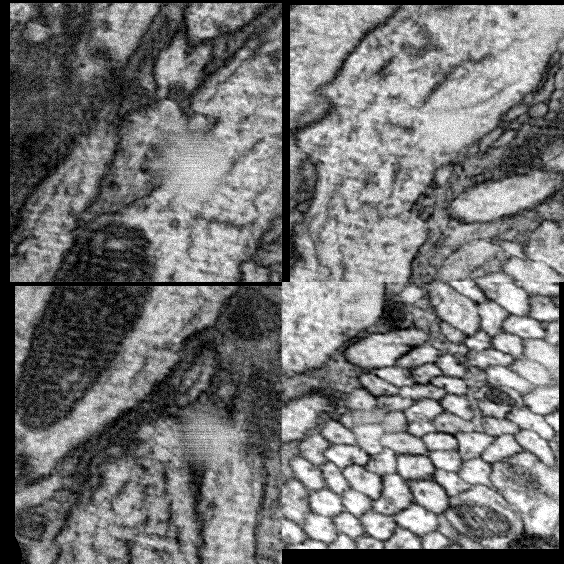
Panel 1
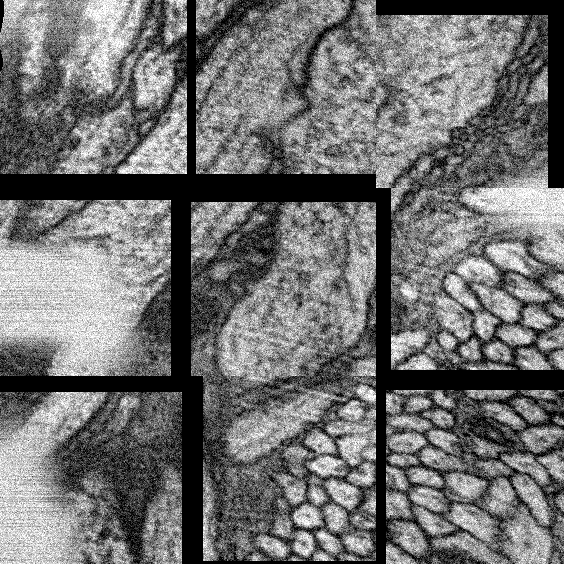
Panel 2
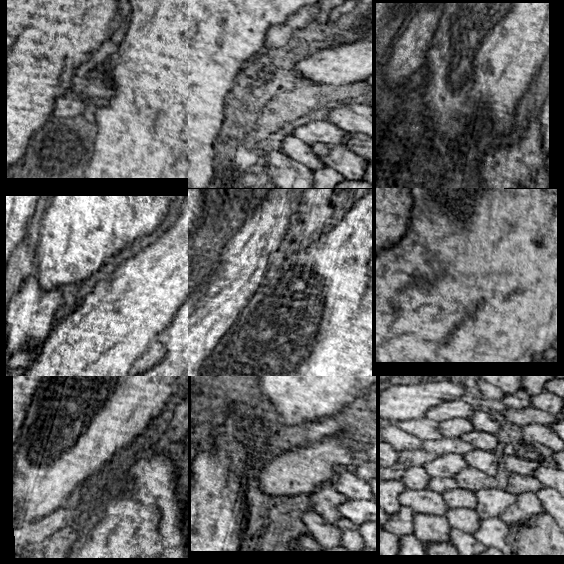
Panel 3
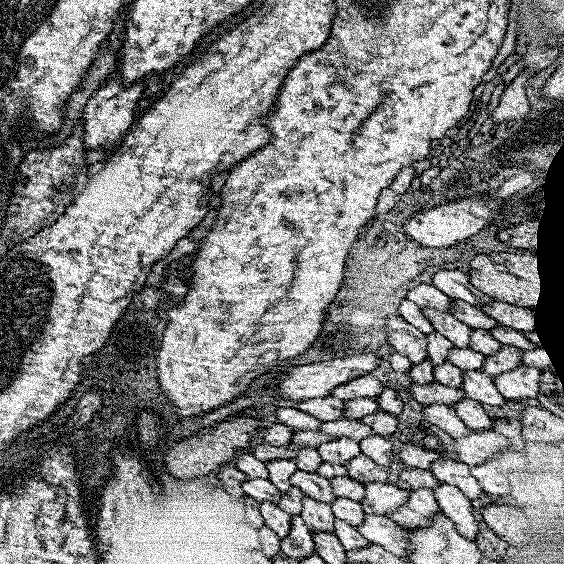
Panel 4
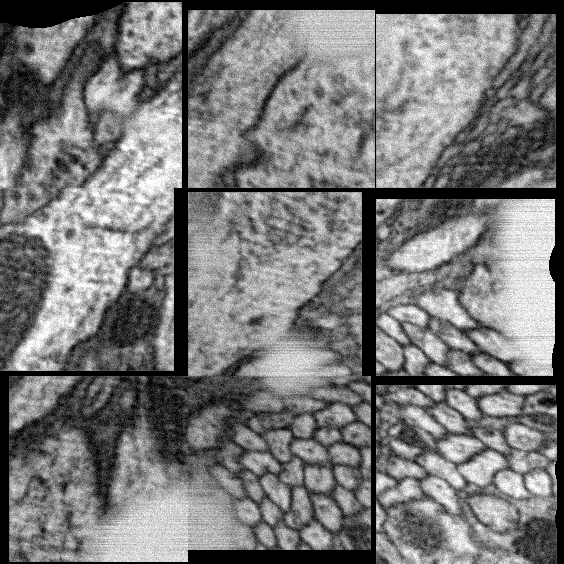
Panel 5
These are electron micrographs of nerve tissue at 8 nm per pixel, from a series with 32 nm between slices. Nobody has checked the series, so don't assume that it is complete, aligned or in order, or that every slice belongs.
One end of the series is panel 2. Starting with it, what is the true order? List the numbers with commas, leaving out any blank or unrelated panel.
2, 4, 3, 1, 5

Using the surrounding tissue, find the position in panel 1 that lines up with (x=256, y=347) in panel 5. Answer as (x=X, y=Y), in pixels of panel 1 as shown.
(x=360, y=327)

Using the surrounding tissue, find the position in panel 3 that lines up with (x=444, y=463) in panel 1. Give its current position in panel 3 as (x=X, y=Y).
(x=460, y=522)

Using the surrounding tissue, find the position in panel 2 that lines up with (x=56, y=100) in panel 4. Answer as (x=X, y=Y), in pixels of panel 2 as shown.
(x=111, y=63)

